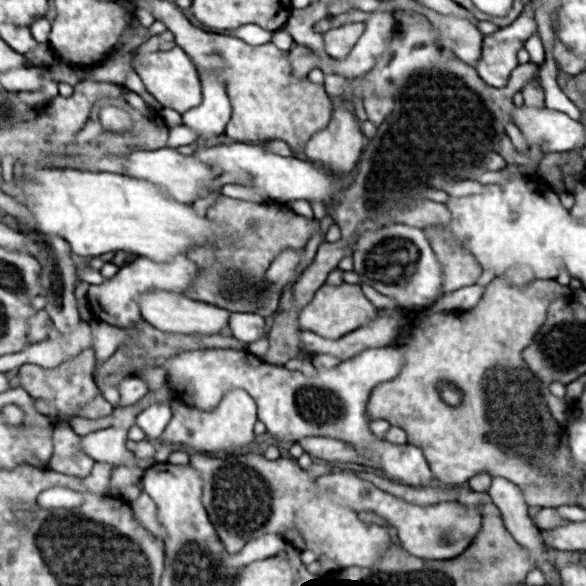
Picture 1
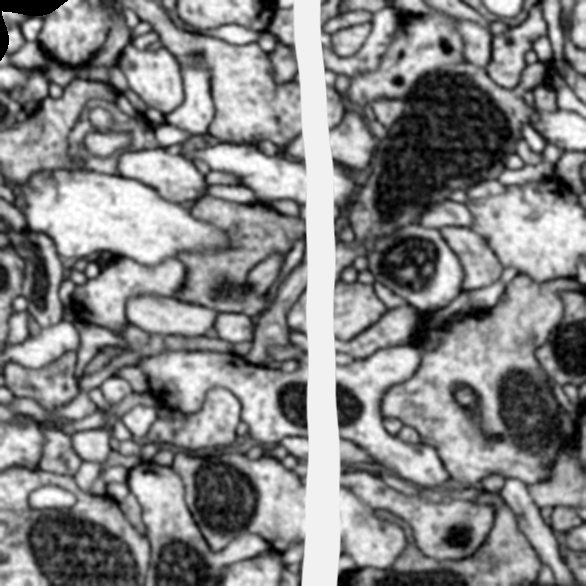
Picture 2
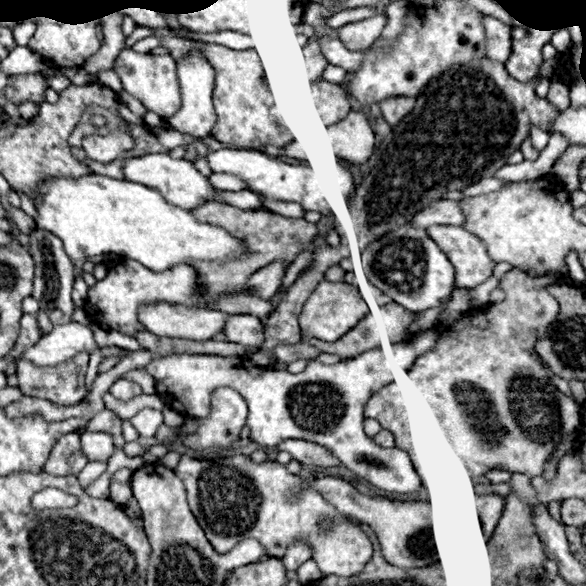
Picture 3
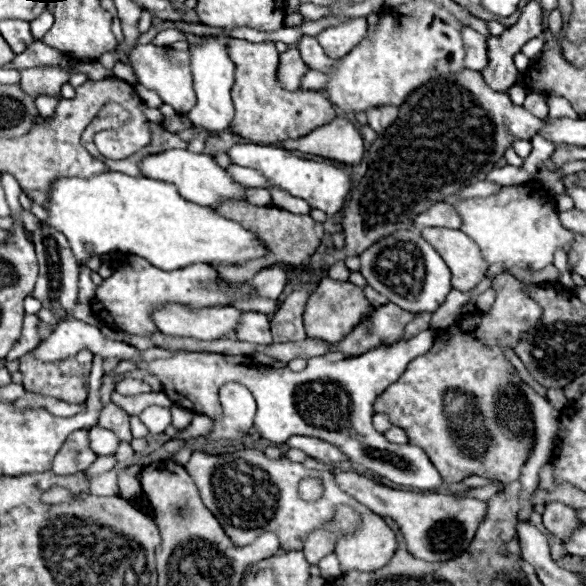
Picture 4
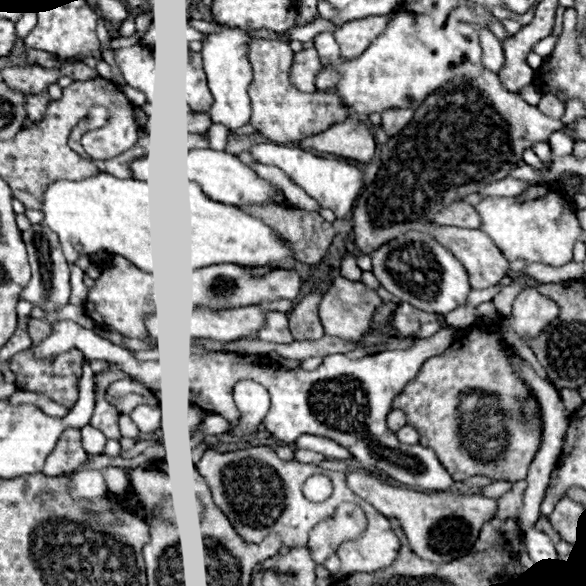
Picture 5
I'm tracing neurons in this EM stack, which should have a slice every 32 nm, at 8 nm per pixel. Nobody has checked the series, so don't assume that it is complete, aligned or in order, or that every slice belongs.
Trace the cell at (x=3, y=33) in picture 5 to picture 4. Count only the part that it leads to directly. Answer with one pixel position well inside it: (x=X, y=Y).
(x=16, y=32)

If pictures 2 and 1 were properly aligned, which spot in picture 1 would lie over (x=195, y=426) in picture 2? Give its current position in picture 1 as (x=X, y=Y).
(x=212, y=426)

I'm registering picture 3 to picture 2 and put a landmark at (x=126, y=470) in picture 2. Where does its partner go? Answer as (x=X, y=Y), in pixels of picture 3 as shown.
(x=130, y=473)

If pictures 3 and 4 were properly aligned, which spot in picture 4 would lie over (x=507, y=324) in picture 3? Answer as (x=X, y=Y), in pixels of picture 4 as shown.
(x=492, y=329)

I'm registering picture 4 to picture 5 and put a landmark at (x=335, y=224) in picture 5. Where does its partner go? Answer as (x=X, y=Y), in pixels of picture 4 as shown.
(x=326, y=225)

